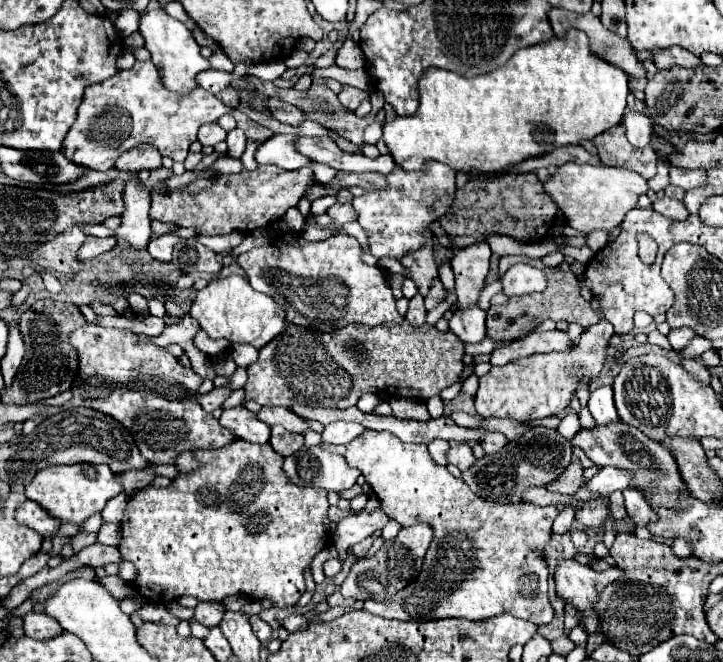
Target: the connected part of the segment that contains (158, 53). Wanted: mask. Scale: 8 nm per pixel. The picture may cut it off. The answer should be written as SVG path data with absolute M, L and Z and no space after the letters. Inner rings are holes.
M152 10L140 18L140 34L144 36L144 46L150 52L152 62L160 70L162 84L178 94L190 94L198 86L196 74L210 68L210 62L202 58L200 46L192 38L190 30L182 22L170 18L164 10Z

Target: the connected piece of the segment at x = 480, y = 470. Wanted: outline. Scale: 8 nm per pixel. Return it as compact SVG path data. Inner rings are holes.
M534 426L524 432L518 440L510 442L496 456L484 456L462 474L462 480L484 500L494 500L502 504L518 504L522 494L530 486L548 486L566 470L572 458L572 444L556 430Z

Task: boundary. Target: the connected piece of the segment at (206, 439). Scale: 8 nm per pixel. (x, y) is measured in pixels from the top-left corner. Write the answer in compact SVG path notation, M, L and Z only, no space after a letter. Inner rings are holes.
M86 324L70 334L70 344L80 356L80 378L72 384L74 398L66 410L90 406L118 422L134 436L138 450L148 462L174 464L176 456L190 448L220 448L234 440L234 434L204 412L194 400L202 378L190 374L178 358L150 342L148 336L132 330L100 328Z

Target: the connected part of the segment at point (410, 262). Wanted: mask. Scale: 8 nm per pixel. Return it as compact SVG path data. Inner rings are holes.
M428 238L424 248L416 250L416 252L408 252L404 258L406 260L400 260L400 262L408 268L410 278L418 286L418 292L426 298L430 284L434 282L434 278L438 278L438 266L432 256L432 238Z

